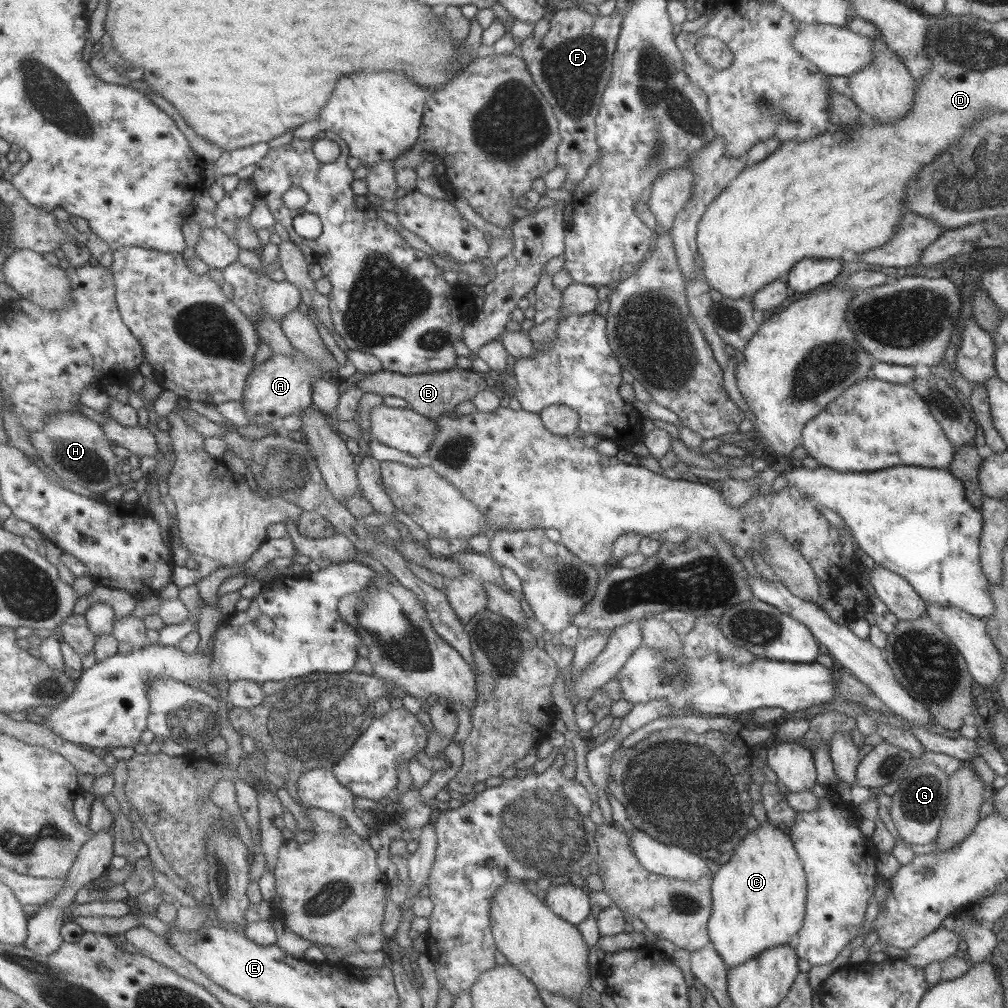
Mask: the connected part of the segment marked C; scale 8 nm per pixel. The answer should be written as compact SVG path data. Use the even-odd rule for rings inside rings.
M768 820L748 832L729 854L730 859L712 873L711 914L706 924L710 944L721 957L726 969L743 964L766 948L793 943L804 921L806 899L805 873L790 836Z

